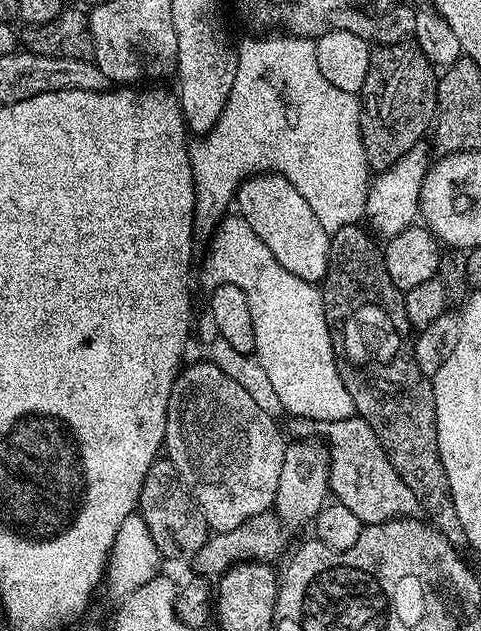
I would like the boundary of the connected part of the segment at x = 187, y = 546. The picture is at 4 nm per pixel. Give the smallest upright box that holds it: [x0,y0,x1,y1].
[138,457,210,561]

